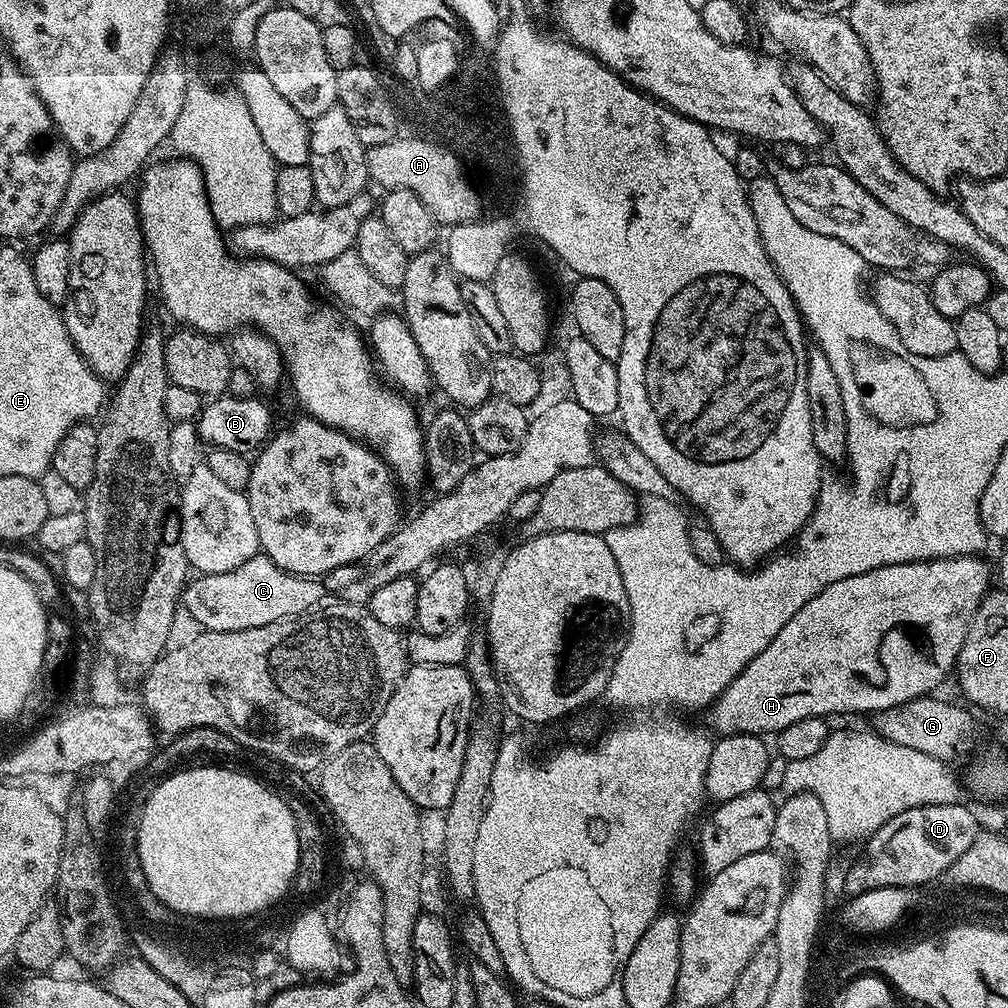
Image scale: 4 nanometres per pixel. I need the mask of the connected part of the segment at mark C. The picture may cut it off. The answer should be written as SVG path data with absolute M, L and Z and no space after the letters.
M258 554L226 574L200 574L189 579L182 597L182 608L200 623L201 629L209 632L250 630L254 626L266 626L270 622L303 616L313 611L317 607L316 599L320 596L320 584L321 581L315 576L295 576L282 570L282 566L276 566L270 557Z

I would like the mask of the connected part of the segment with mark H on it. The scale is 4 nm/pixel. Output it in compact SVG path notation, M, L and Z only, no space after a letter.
M979 555L950 556L946 560L929 560L927 562L915 560L912 564L891 564L875 568L866 574L842 578L842 582L834 582L830 586L826 586L826 590L822 590L822 594L810 598L810 602L806 602L806 606L802 606L802 610L798 610L798 614L794 614L794 618L790 618L790 622L786 622L786 626L782 626L782 630L778 630L778 638L774 638L774 642L770 642L770 646L766 646L766 650L762 650L762 654L758 654L758 658L750 661L746 670L742 670L742 674L738 674L738 678L734 678L734 682L730 682L730 686L726 686L723 694L711 705L712 724L717 728L717 733L720 736L763 737L764 732L769 732L769 734L781 732L786 730L786 726L798 722L801 718L810 718L811 716L833 718L832 716L840 716L843 712L875 714L882 710L890 710L890 706L898 706L902 702L910 702L919 696L935 693L936 687L947 676L949 679L950 673L955 669L956 659L962 650L962 642L966 638L966 630L970 626L982 598L987 596L990 591L988 568L980 559Z

